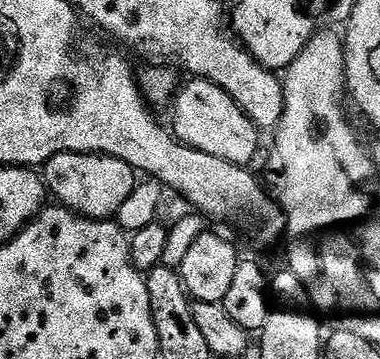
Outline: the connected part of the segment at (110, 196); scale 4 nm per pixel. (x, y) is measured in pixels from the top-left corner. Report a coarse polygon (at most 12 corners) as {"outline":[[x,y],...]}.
{"outline":[[57,154],[48,193],[84,218],[112,219],[138,171],[106,154]]}

